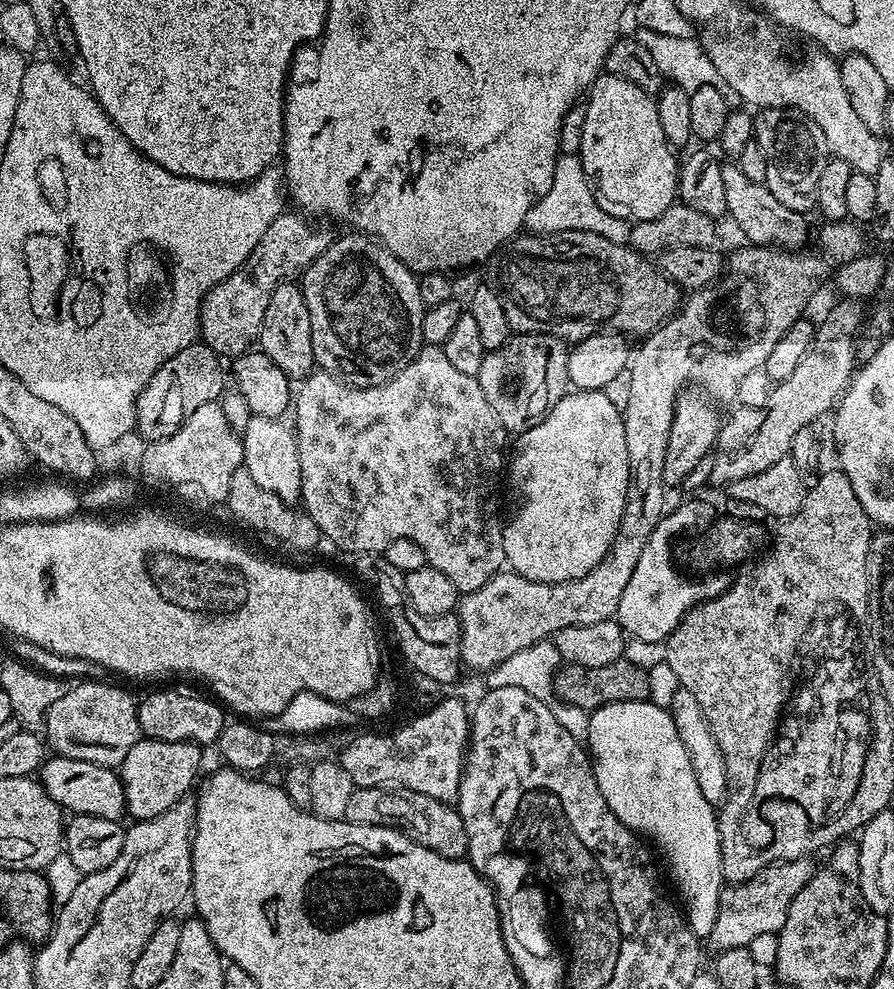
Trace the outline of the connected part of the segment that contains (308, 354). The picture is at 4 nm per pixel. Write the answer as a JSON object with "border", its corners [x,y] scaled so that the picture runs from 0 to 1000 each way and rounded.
{"border":[[[319,285],[302,297],[302,309],[298,309],[298,322],[289,341],[290,355],[298,357],[302,366],[322,379],[323,385],[339,386],[351,375],[351,346],[347,334],[347,313],[342,313],[339,290],[331,285]]]}

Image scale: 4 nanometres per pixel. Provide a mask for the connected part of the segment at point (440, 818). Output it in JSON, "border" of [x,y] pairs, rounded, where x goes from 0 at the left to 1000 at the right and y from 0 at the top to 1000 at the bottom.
{"border":[[[397,797],[387,814],[386,829],[400,835],[417,833],[428,837],[445,837],[452,844],[494,863],[504,870],[512,870],[523,865],[521,835],[513,820],[506,813],[481,807],[471,801],[460,801],[456,797]]]}

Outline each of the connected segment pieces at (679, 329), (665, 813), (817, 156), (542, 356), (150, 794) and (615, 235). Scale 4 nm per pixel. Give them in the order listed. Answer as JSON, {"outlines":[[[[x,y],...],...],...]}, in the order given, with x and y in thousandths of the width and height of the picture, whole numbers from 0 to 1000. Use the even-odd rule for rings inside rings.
{"outlines":[[[[862,249],[831,250],[815,263],[813,260],[812,270],[802,283],[787,291],[777,292],[771,298],[774,300],[771,303],[768,300],[757,315],[725,340],[719,341],[715,345],[716,353],[706,357],[702,369],[706,393],[696,415],[700,435],[700,463],[705,463],[705,483],[700,495],[700,512],[696,516],[696,528],[691,528],[691,540],[682,556],[673,564],[673,568],[669,568],[669,572],[660,576],[660,580],[645,586],[607,590],[582,582],[578,578],[560,576],[553,580],[553,584],[548,584],[548,588],[544,588],[544,593],[522,600],[512,611],[515,665],[520,676],[529,675],[537,681],[545,680],[546,676],[579,661],[579,657],[588,657],[604,647],[621,644],[625,635],[660,633],[660,629],[678,629],[688,624],[691,609],[696,609],[696,601],[714,572],[714,564],[718,564],[718,555],[723,553],[723,548],[727,548],[732,532],[736,532],[745,517],[745,490],[740,483],[740,471],[745,467],[745,447],[749,443],[752,421],[756,418],[758,401],[768,393],[765,391],[783,384],[784,390],[793,396],[789,397],[798,405],[822,405],[830,381],[839,378],[839,374],[855,371],[870,342],[875,342],[875,338],[879,338],[879,334],[884,334],[884,330],[888,330],[888,326],[900,319],[899,310],[907,305],[908,298],[916,293],[917,286],[926,275],[925,265],[904,255],[905,253],[874,253]]],[[[701,708],[673,714],[659,723],[655,756],[660,761],[667,794],[673,807],[678,807],[678,815],[682,815],[682,819],[700,836],[738,856],[738,861],[747,873],[747,882],[756,893],[755,905],[765,909],[763,922],[770,931],[770,937],[781,948],[791,948],[799,938],[805,904],[812,894],[808,884],[805,844],[801,834],[803,821],[799,814],[785,807],[785,799],[781,799],[781,787],[776,787],[772,762],[767,762],[767,754],[763,754],[763,746],[758,746],[751,719],[737,716],[725,708]]],[[[851,109],[843,117],[843,145],[857,156],[855,186],[879,208],[903,215],[913,204],[915,180],[924,161],[919,131],[902,115],[887,109]]],[[[584,336],[569,339],[562,350],[543,355],[541,365],[531,380],[535,390],[539,390],[539,398],[544,398],[544,406],[548,406],[548,415],[557,423],[565,438],[581,439],[593,435],[636,395],[633,366],[638,352],[632,345],[610,336]]],[[[159,746],[145,754],[145,762],[132,775],[139,796],[139,816],[149,830],[177,827],[196,813],[202,812],[210,800],[216,800],[224,781],[225,753],[213,750],[181,750]],[[215,792],[216,797],[215,797]],[[215,797],[215,798],[214,798]]],[[[628,156],[622,159],[620,184],[615,184],[615,192],[611,192],[611,196],[606,196],[606,200],[595,209],[593,216],[588,216],[586,231],[595,237],[663,235],[688,247],[701,247],[705,234],[704,223],[692,217],[683,218],[679,212],[681,213],[669,201],[663,187],[653,174],[648,157]],[[692,220],[699,223],[692,222]]]]}

